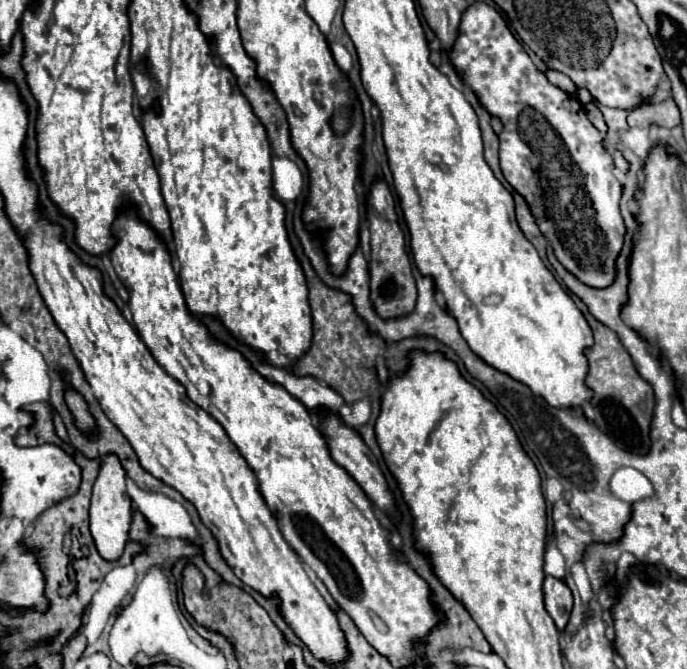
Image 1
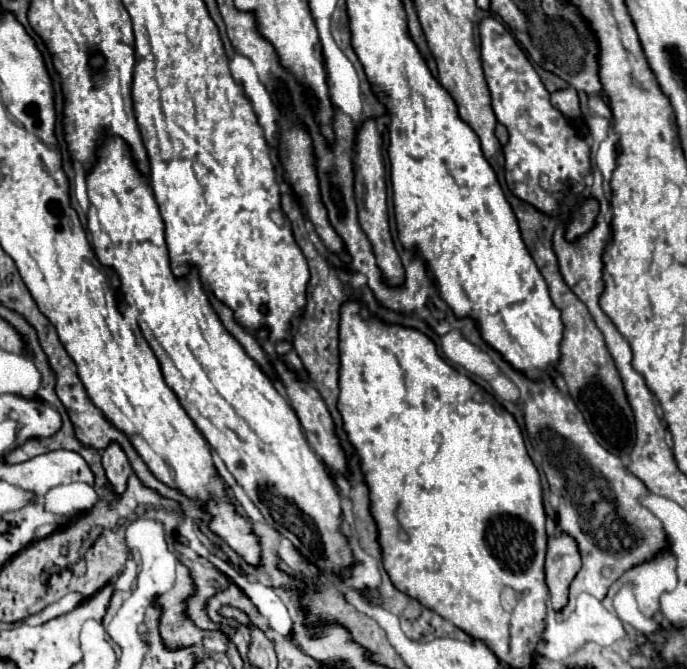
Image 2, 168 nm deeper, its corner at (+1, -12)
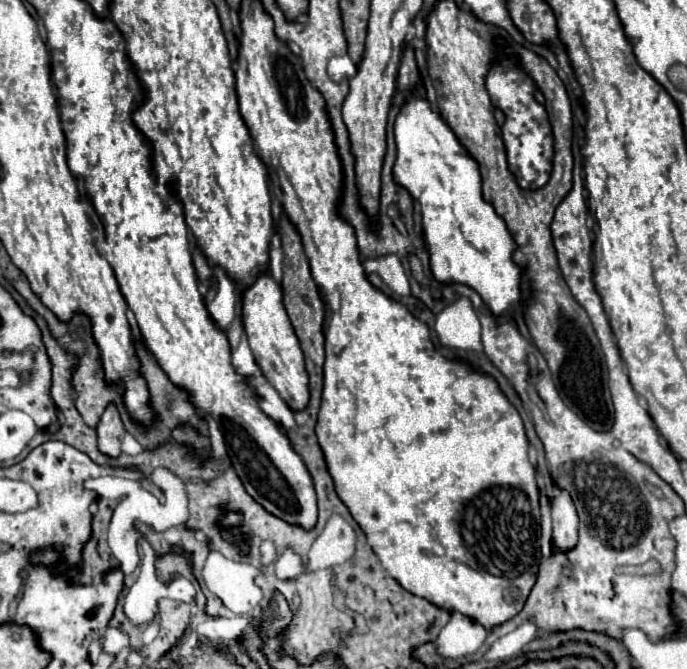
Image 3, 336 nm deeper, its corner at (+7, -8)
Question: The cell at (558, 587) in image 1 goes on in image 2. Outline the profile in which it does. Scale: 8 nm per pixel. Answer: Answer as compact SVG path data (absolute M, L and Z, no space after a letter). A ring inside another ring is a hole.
M558 532L548 540L546 554L546 586L550 592L552 612L560 612L568 604L568 586L580 570L580 554L570 536Z

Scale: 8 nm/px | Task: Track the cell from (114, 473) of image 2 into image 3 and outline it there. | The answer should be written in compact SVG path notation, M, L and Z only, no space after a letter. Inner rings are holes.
M116 404L106 406L106 410L104 410L104 414L96 426L96 432L98 432L100 452L104 452L106 456L118 456L122 452L120 444L122 444L126 430L124 430L124 424L120 420Z

